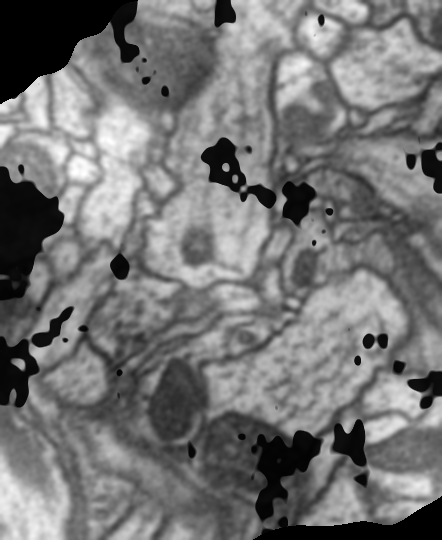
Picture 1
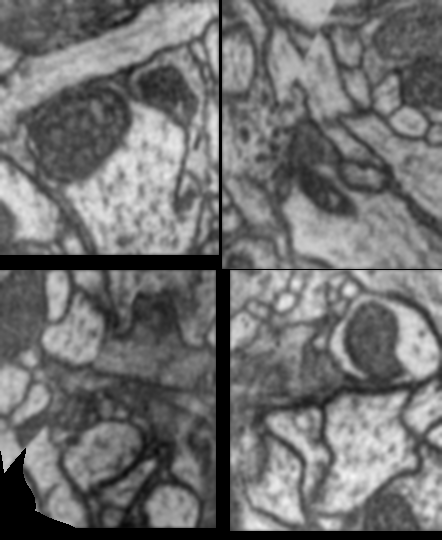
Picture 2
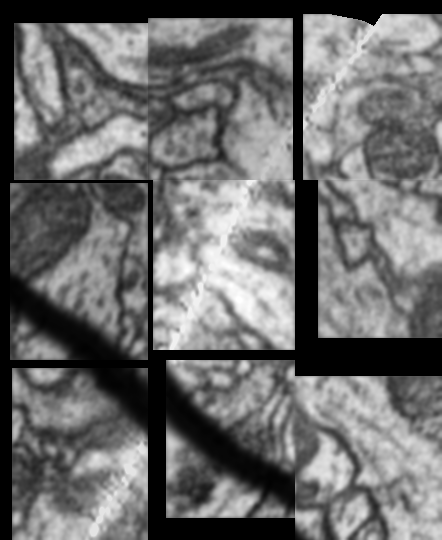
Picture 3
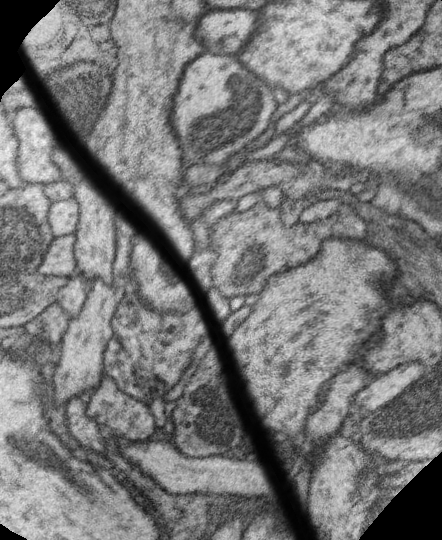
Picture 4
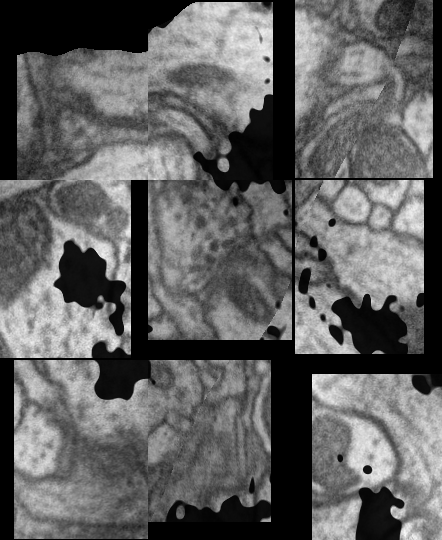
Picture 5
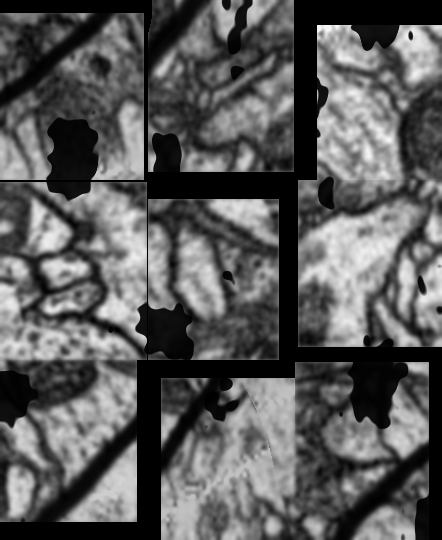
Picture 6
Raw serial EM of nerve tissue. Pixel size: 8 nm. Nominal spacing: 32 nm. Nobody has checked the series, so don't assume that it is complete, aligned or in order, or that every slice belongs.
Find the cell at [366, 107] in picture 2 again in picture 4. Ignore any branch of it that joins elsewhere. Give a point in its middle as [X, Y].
[70, 299]

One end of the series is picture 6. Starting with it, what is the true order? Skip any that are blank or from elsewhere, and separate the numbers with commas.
6, 1, 3, 4, 5, 2

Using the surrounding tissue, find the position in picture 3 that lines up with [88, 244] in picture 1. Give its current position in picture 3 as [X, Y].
[317, 169]

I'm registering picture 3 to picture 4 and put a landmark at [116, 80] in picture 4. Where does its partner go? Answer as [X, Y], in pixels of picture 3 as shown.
[404, 415]

